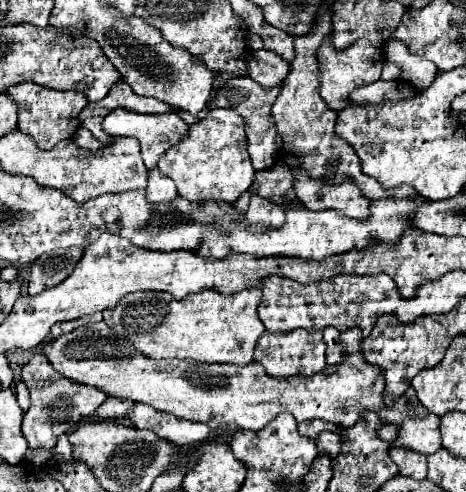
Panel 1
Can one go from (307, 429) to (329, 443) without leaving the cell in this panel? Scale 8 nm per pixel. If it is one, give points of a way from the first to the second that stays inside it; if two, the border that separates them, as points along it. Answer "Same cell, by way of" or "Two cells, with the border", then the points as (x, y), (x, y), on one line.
Two cells, with the border (315, 441), (317, 439), (317, 436), (321, 434), (321, 432), (331, 431), (338, 433)

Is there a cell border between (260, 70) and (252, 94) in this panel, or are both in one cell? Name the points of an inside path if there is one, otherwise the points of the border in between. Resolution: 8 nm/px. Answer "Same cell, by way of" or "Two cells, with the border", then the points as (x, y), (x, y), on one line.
Two cells, with the border (246, 77), (258, 82), (258, 85), (261, 85), (262, 89), (266, 91), (282, 86)

